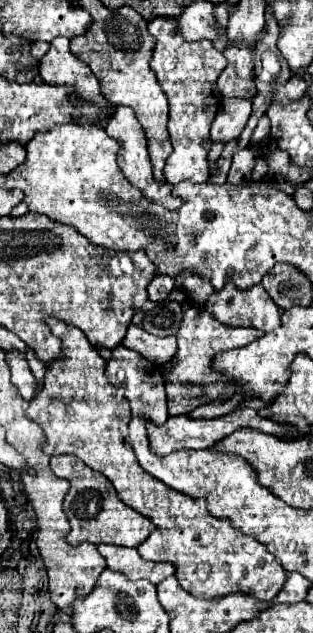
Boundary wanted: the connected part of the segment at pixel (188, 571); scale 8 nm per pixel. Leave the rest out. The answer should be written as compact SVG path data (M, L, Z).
M53 318L49 320L49 328L63 342L63 358L59 362L53 362L51 366L47 366L45 386L43 386L41 394L31 400L31 406L27 410L27 416L31 420L35 420L45 432L47 442L45 442L43 450L49 456L75 454L87 466L105 474L111 480L111 484L115 486L119 498L127 506L131 506L137 512L141 512L143 516L147 516L157 526L157 530L137 548L141 558L175 564L175 576L177 576L179 584L185 590L189 590L191 594L205 596L205 598L217 598L217 596L223 596L229 592L251 592L263 600L273 598L285 584L285 570L277 562L277 558L273 554L269 554L259 540L239 532L231 524L229 518L209 516L209 510L205 508L205 500L195 500L187 494L181 494L181 492L165 486L161 480L153 478L151 474L147 474L141 468L133 450L127 448L127 444L125 444L125 432L127 432L127 422L129 422L129 402L125 400L123 390L113 386L105 378L105 360L99 356L97 348L93 348L89 344L89 340L85 338L85 334L81 330L67 326L65 322L53 320Z

